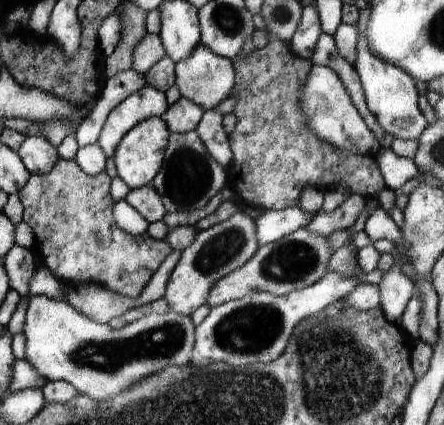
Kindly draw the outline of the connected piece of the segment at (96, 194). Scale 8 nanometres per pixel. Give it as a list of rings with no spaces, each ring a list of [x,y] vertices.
[[[58,158],[49,173],[31,174],[29,183],[17,193],[24,209],[22,221],[31,227],[35,235],[35,249],[40,255],[42,265],[49,268],[63,284],[74,286],[74,283],[92,283],[105,287],[117,295],[137,297],[145,291],[155,271],[173,249],[171,245],[167,245],[167,241],[157,241],[147,232],[133,235],[123,231],[117,223],[113,223],[111,183],[113,181],[106,171],[90,176],[79,167],[75,160],[65,161]]]

